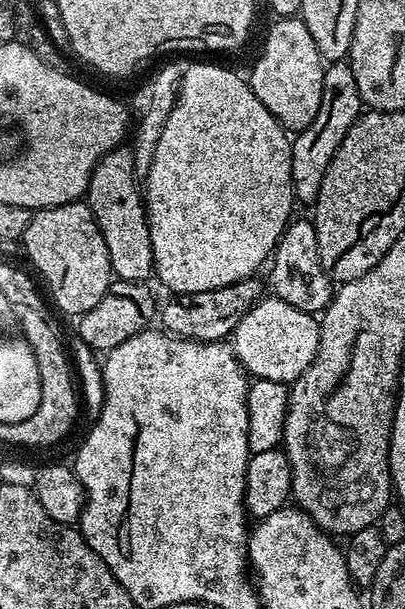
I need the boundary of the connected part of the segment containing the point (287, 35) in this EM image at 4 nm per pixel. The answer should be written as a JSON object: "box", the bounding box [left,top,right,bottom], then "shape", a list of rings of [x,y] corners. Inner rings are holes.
{"box":[250,17,325,133],"shape":[[[280,17],[268,31],[264,39],[264,48],[252,67],[250,82],[252,91],[270,109],[272,116],[280,122],[280,126],[292,133],[305,131],[318,117],[318,109],[322,105],[322,77],[325,60],[320,58],[318,45],[314,45],[314,37],[310,37],[310,29],[299,17]]]}

